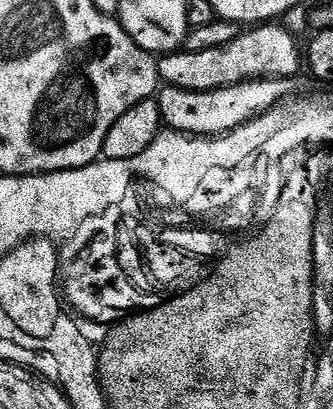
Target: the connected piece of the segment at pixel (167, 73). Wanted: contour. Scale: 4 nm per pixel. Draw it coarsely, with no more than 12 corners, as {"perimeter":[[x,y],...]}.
{"perimeter":[[253,26],[211,50],[157,60],[162,85],[214,92],[293,78],[303,52],[285,28]]}

